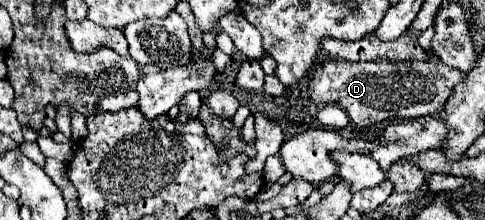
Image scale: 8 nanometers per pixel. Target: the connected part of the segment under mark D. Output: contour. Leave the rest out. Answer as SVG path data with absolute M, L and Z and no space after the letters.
M429 51L429 61L371 61L371 63L351 63L351 61L327 61L315 69L313 77L307 79L309 95L317 103L337 103L359 127L377 125L389 117L425 117L437 115L445 109L447 99L453 95L457 83L465 79L465 73L447 67L437 55Z

